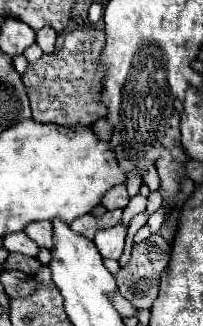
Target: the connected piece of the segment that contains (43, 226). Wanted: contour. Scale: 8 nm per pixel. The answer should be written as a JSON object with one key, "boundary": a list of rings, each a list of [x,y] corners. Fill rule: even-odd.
{"boundary":[[[34,221],[34,223],[28,223],[28,227],[24,227],[24,233],[36,241],[40,247],[46,247],[46,249],[52,249],[52,223],[50,221]]]}

